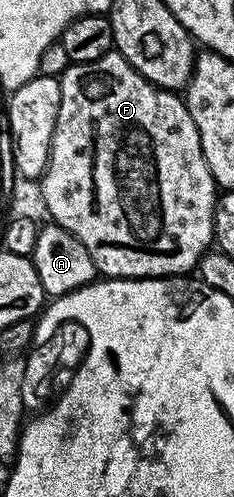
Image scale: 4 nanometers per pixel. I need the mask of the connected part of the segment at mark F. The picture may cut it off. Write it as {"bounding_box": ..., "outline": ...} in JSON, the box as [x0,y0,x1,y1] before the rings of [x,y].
{"bounding_box":[41,50,217,280],"outline":[[[114,50],[106,52],[104,56],[93,62],[70,64],[58,79],[61,90],[60,112],[57,114],[57,122],[53,127],[47,168],[41,177],[43,192],[41,204],[42,207],[47,207],[47,212],[51,215],[48,217],[65,230],[69,230],[69,234],[73,234],[73,238],[77,238],[77,242],[81,242],[81,246],[89,250],[89,258],[93,258],[96,273],[100,277],[113,280],[145,280],[190,273],[212,247],[215,239],[213,218],[215,217],[217,185],[205,162],[199,131],[189,114],[186,99],[174,91],[156,88],[155,85],[150,84],[137,69],[129,66],[124,56]]]}

